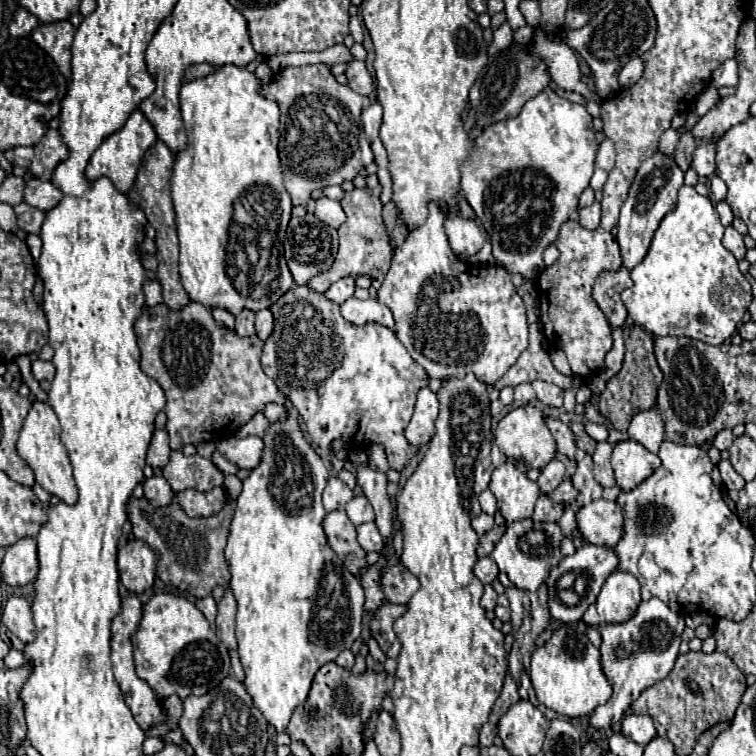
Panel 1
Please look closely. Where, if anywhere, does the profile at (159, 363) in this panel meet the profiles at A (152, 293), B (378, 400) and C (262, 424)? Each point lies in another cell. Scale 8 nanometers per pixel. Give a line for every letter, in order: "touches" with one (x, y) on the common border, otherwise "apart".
A: touches (153, 306)
B: touches (269, 376)
C: touches (248, 421)

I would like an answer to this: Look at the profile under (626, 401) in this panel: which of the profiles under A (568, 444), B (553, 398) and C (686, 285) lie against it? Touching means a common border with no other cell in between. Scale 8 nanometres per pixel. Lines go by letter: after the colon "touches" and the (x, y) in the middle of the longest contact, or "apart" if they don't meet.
A: apart
B: apart
C: touches (643, 328)

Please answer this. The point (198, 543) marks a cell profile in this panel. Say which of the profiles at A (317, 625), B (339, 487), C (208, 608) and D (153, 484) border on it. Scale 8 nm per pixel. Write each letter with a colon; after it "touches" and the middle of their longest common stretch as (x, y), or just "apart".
A: touches (226, 544)
B: apart
C: touches (202, 597)
D: touches (155, 505)

